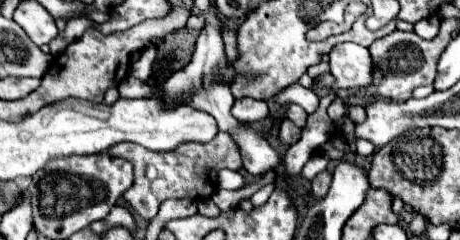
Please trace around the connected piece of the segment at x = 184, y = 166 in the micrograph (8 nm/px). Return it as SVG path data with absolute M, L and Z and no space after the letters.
M219 132L213 138L213 142L209 142L209 146L187 142L185 146L179 146L173 152L153 152L133 142L119 142L117 146L111 146L107 152L113 158L123 158L133 164L135 180L133 186L123 194L123 198L145 220L151 220L157 214L159 206L169 198L189 198L189 200L203 200L205 196L211 198L211 194L217 190L217 172L223 166L237 170L241 170L243 166L237 142L229 132Z

